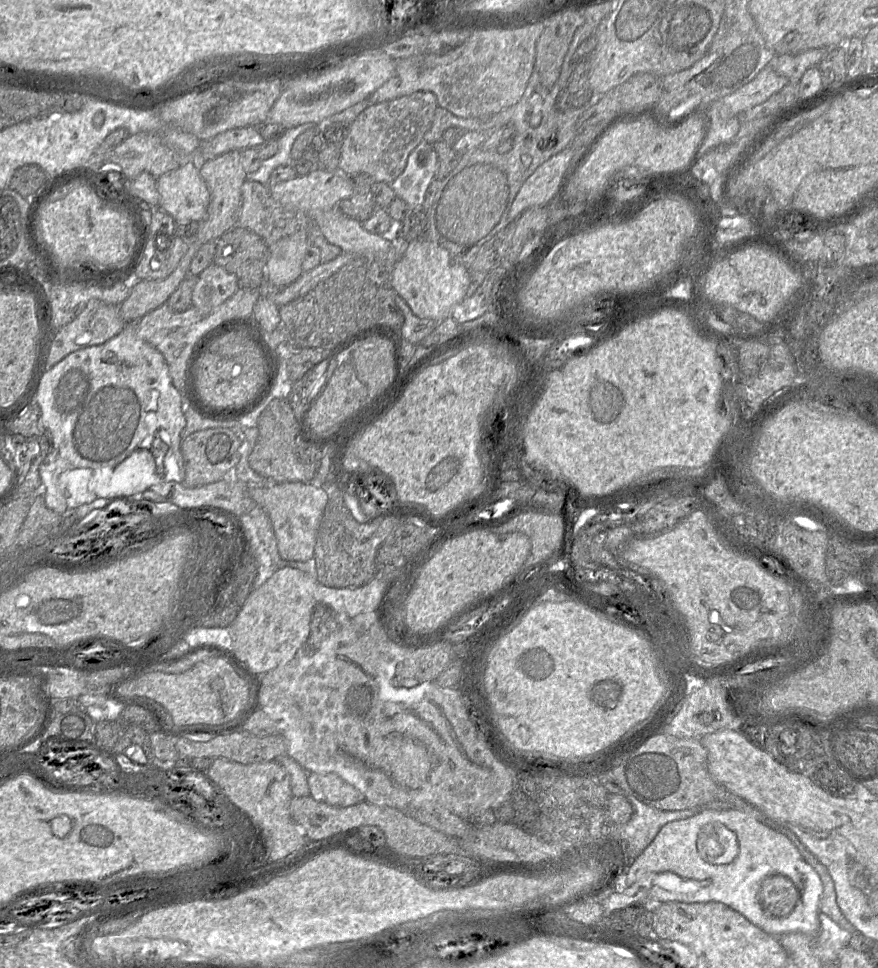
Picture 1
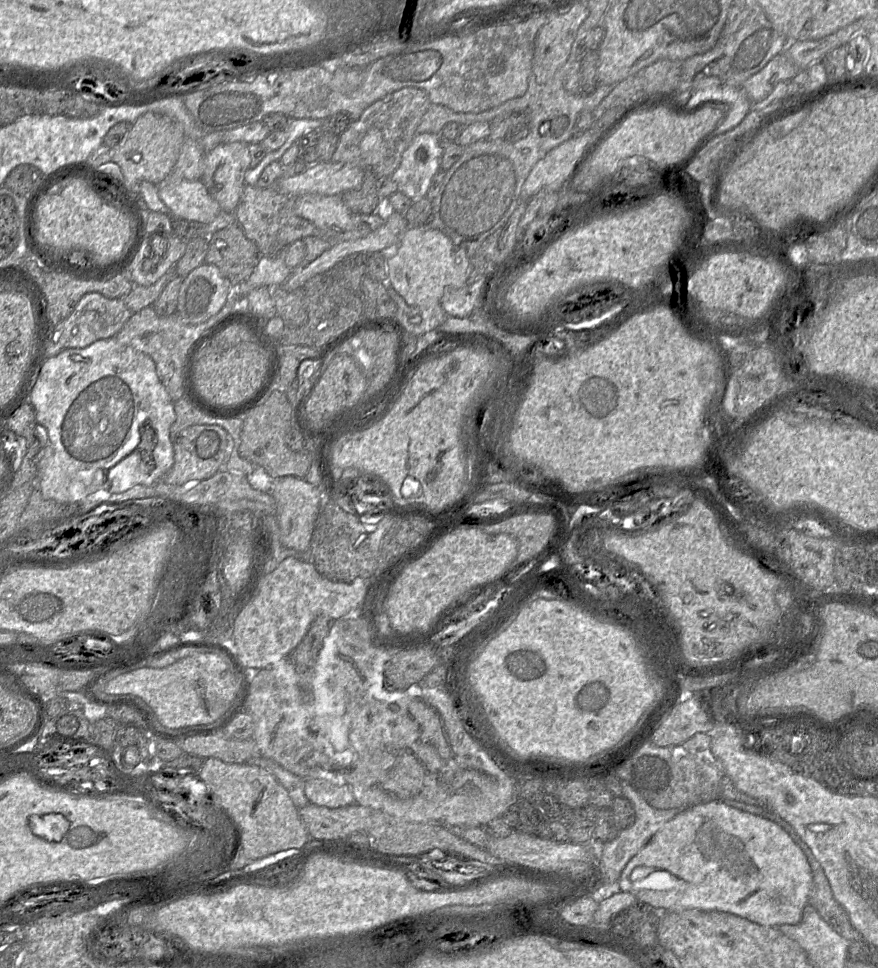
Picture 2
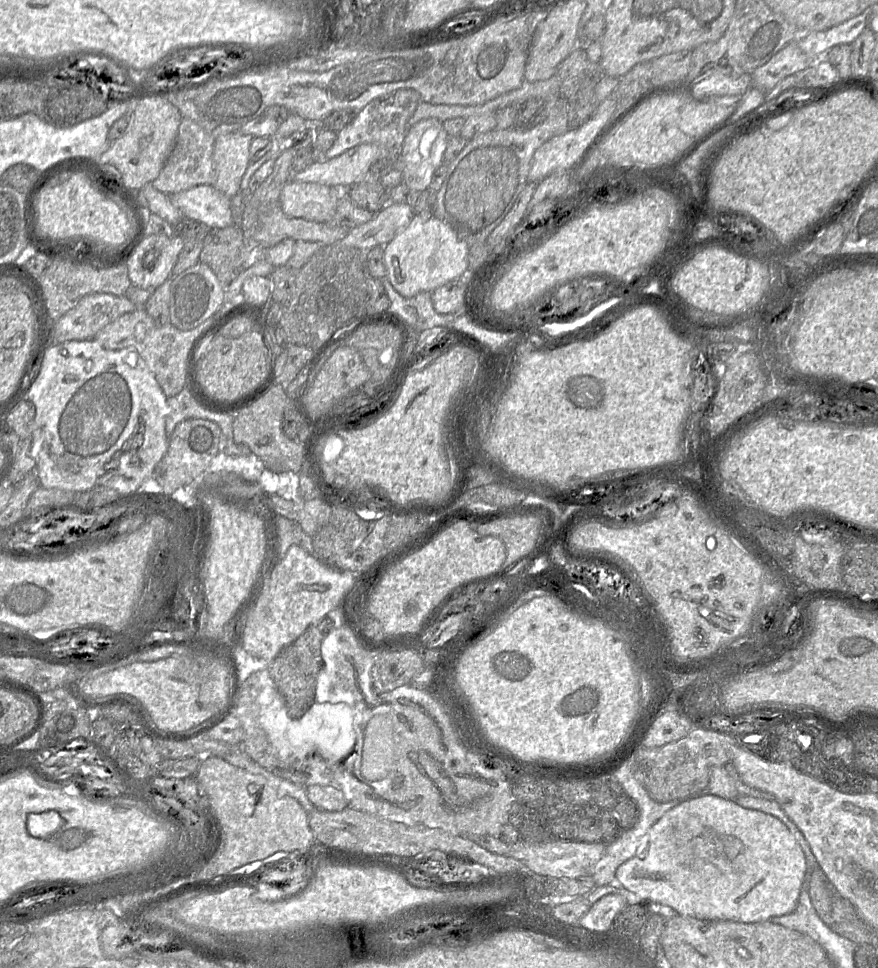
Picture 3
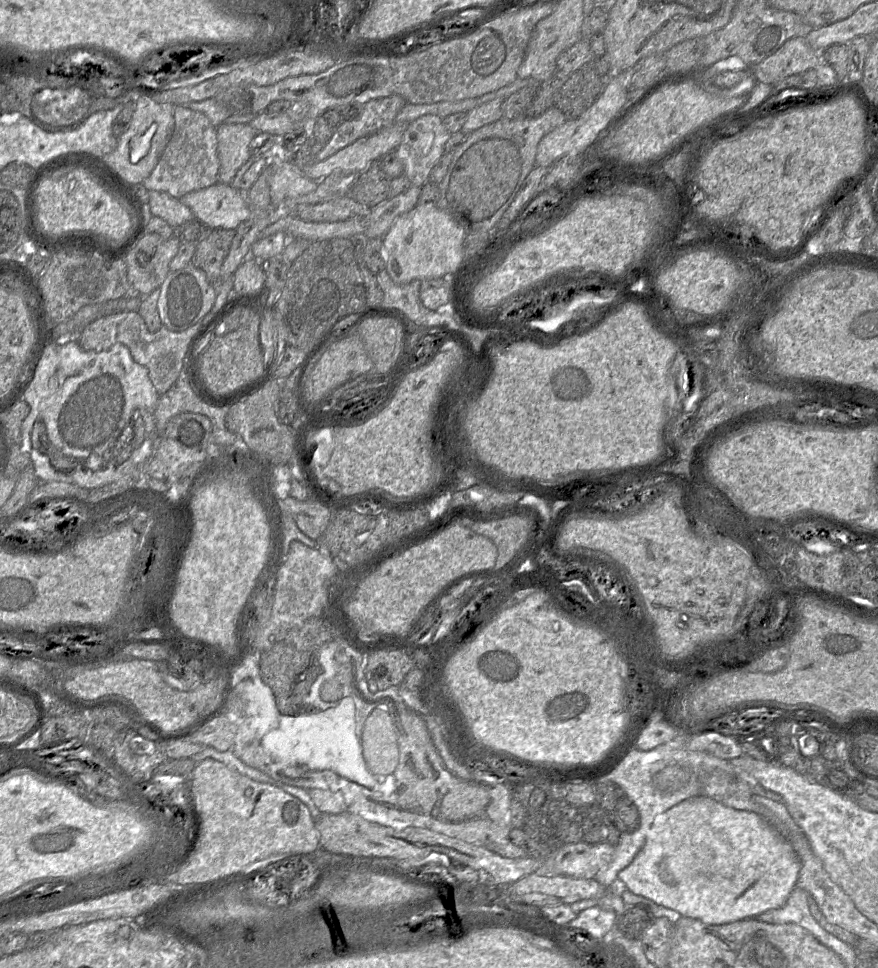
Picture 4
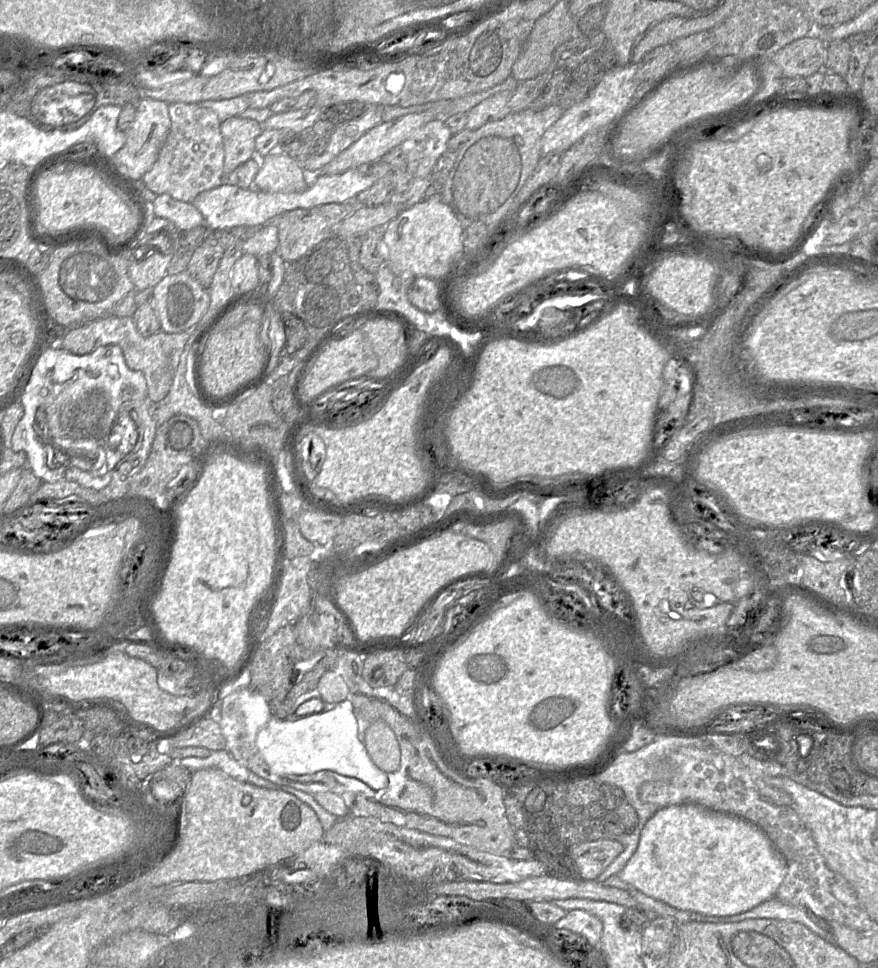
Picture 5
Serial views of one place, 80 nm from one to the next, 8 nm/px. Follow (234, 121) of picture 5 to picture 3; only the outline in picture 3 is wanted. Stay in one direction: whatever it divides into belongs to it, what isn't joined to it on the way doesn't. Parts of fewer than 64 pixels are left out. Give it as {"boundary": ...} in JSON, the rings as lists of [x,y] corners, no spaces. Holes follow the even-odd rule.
{"boundary":[[[240,132],[228,133],[216,137],[213,148],[215,179],[213,186],[231,199],[240,197],[242,177],[250,164],[249,148],[253,137]]]}

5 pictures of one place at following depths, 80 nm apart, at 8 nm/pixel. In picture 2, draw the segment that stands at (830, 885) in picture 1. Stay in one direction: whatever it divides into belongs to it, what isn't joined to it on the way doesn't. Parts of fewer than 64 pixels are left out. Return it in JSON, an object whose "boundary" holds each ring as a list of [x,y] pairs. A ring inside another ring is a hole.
{"boundary":[[[764,816],[776,822],[793,839],[793,841],[804,852],[812,872],[812,887],[810,891],[809,904],[813,906],[820,917],[839,935],[848,941],[861,939],[860,933],[852,926],[847,912],[835,900],[828,879],[823,868],[815,859],[810,848],[796,833],[795,829],[788,822],[777,816]]]}

